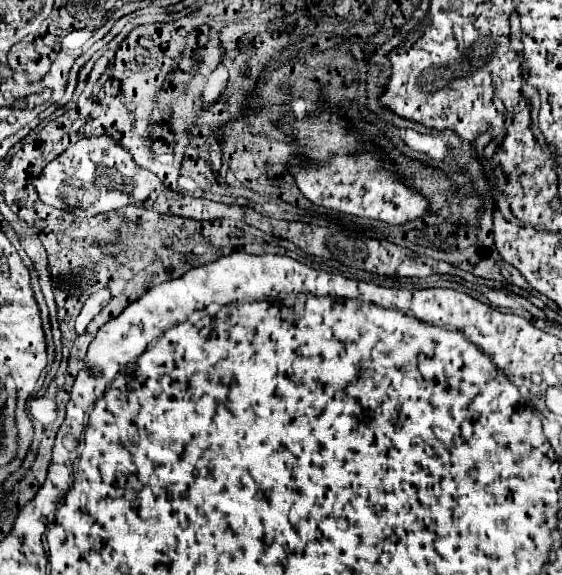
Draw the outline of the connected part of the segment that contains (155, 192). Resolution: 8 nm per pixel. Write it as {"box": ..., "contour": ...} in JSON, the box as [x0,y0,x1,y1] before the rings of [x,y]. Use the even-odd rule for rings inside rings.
{"box":[33,134,179,216],"contour":[[[107,134],[81,138],[51,160],[33,180],[41,202],[77,216],[95,216],[129,204],[155,208],[159,214],[179,214],[179,194],[169,190],[153,172],[135,164],[131,152]]]}

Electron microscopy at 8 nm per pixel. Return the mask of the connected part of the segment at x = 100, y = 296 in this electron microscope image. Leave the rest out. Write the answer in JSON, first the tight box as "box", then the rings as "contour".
{"box":[75,288,111,334],"contour":[[[105,288],[105,290],[99,290],[97,294],[93,294],[93,296],[85,302],[81,314],[77,316],[77,324],[75,324],[77,334],[83,334],[83,332],[85,332],[87,324],[89,324],[105,306],[107,306],[109,300],[111,300],[111,292]]]}

